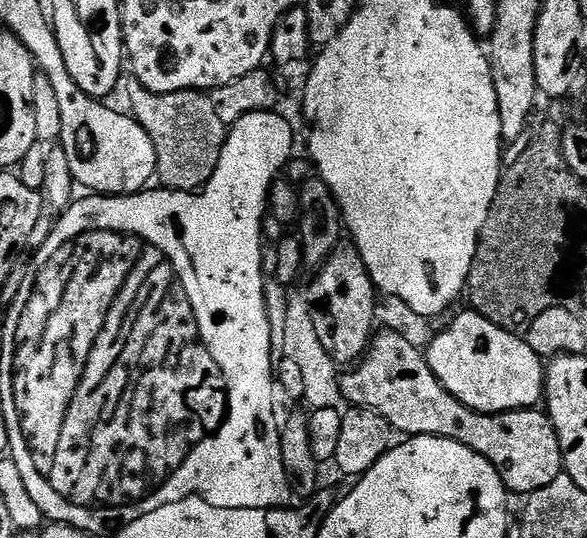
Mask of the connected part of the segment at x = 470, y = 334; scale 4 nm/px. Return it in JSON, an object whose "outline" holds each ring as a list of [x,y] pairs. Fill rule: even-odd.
{"outline":[[[461,312],[427,347],[431,370],[439,382],[468,408],[477,412],[533,410],[545,395],[543,357],[516,332],[495,326],[478,312]]]}

